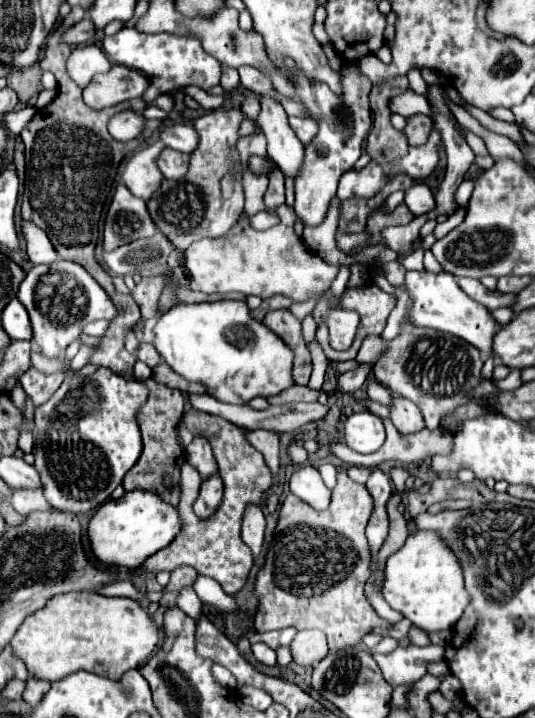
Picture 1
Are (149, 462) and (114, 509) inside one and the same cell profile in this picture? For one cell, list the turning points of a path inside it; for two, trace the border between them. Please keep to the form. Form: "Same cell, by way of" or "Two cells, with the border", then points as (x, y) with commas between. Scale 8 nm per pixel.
Two cells, with the border (126, 491), (130, 492), (133, 490), (150, 490), (159, 494), (159, 496), (167, 504), (173, 505), (175, 508), (178, 508)

